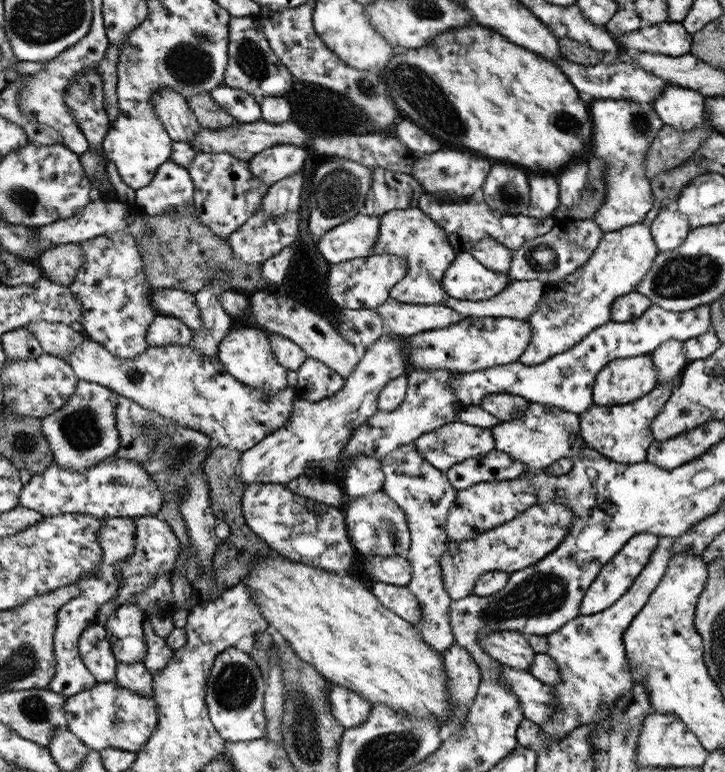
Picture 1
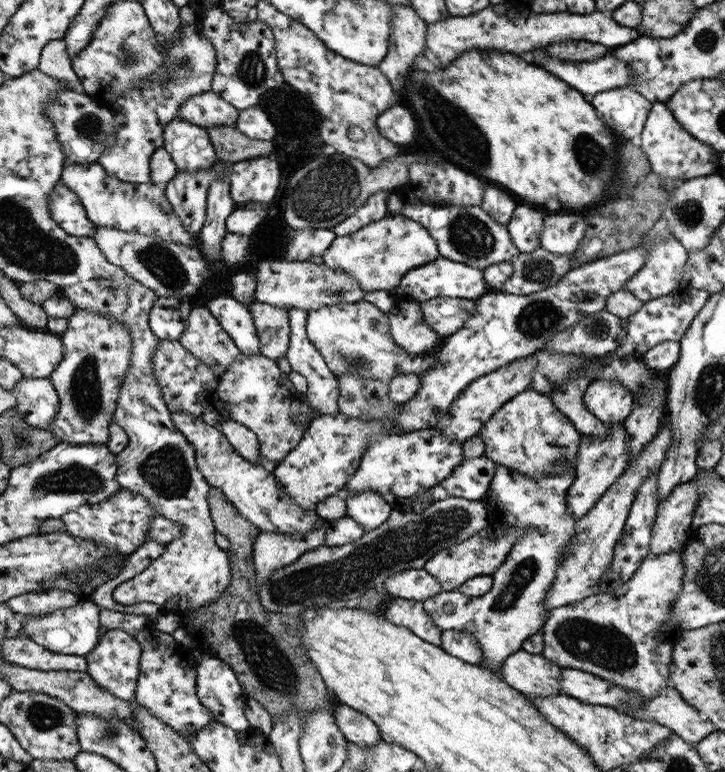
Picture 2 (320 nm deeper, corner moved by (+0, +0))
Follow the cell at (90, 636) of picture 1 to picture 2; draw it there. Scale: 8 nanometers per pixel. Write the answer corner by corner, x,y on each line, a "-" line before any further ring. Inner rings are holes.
81,598
80,602
71,605
60,605
58,609
52,609
50,613
41,617
16,614
16,617
24,623
21,636
28,636
34,642
48,647
58,654
75,654
85,657
98,644
101,624
99,621
100,608
89,598

